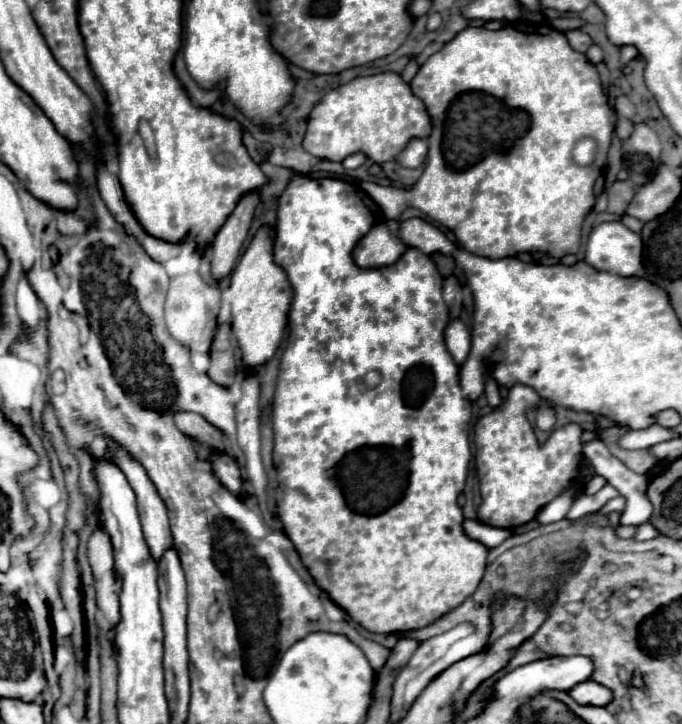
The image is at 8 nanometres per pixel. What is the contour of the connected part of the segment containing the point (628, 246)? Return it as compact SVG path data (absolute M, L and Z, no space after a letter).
M620 221L600 223L592 229L586 249L586 263L598 271L620 277L642 273L642 239Z

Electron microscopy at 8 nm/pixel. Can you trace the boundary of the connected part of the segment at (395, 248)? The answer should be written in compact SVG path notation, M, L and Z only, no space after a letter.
M384 221L372 227L372 231L358 241L354 249L354 263L360 269L378 269L396 263L404 251L406 247L398 239L398 223Z

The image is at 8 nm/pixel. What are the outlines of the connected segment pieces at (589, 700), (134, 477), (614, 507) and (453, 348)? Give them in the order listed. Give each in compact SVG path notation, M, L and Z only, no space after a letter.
M582 681L582 683L578 683L576 687L570 689L570 695L580 705L600 705L600 707L606 707L614 699L614 693L608 687L598 685L596 681Z
M104 435L102 441L104 441L104 447L106 447L106 449L114 451L112 461L122 469L122 473L126 473L126 479L130 481L130 485L132 485L132 489L134 489L134 493L136 493L136 499L138 499L138 513L140 513L140 521L142 521L144 539L146 539L146 543L148 543L148 547L150 547L150 551L152 551L152 557L154 557L156 561L160 561L162 553L172 545L172 533L170 533L170 523L168 523L166 505L164 505L164 501L160 499L160 495L158 495L154 483L150 481L146 469L142 467L142 463L140 463L138 459L130 457L130 453L126 453L126 449L122 449L122 445L118 445L114 439L110 439L110 437Z
M618 495L618 497L610 499L610 501L600 509L600 513L602 513L602 515L610 515L612 511L622 511L622 509L624 509L624 505L626 505L626 497Z
M454 319L452 323L448 323L444 341L446 341L446 347L448 347L450 355L454 357L454 361L458 365L462 365L470 353L470 333L460 319Z

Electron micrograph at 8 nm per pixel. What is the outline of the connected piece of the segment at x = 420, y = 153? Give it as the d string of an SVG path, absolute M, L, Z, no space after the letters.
M414 137L414 141L408 141L406 149L402 149L402 153L396 157L398 165L402 167L410 167L410 169L416 169L424 163L428 155L428 145L426 145L426 139L418 139Z

